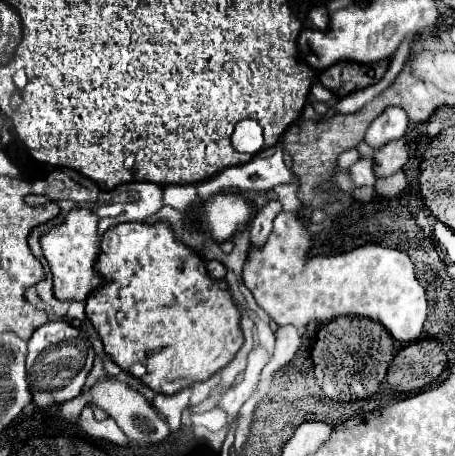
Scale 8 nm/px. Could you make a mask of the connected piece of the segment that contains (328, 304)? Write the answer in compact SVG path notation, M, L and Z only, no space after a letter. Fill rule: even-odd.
M281 211L275 219L273 233L263 247L249 247L247 261L241 273L245 287L253 293L257 305L271 317L279 327L293 325L297 329L309 323L327 323L341 315L359 315L379 321L399 343L411 343L419 339L423 323L427 319L425 289L415 279L411 259L397 249L381 245L365 245L365 249L353 249L339 257L309 257L309 231L297 213Z

